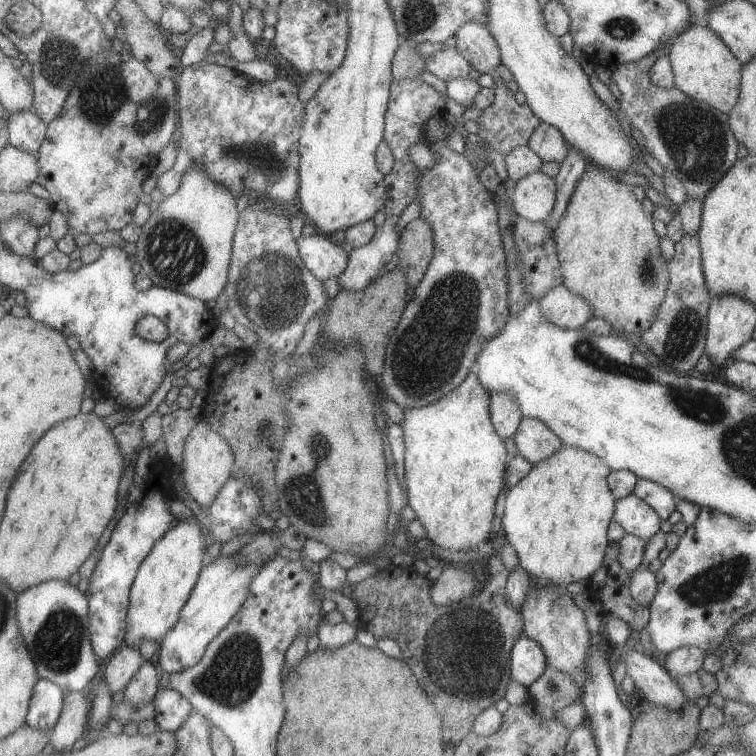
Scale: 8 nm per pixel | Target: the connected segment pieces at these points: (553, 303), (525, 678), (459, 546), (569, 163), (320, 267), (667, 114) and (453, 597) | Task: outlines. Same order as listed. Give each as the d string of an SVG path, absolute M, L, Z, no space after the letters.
M563 284L546 291L538 302L544 318L563 329L580 329L593 317L589 304Z
M524 634L514 643L510 666L512 680L529 687L544 674L547 660L542 647Z
M474 364L466 380L438 402L419 409L406 409L402 424L405 438L405 478L408 505L434 545L470 552L490 541L496 498L505 484L510 456L504 439L496 432L489 409L491 394L482 386Z
M569 146L568 156L560 164L560 172L553 178L558 187L557 199L549 218L545 221L546 228L552 233L552 236L559 225L559 220L567 211L579 178L589 165L590 162L579 150Z
M315 233L297 240L300 258L305 267L322 282L328 278L339 278L349 263L346 247L334 244L326 236Z
M666 41L644 58L638 59L636 62L616 66L612 70L611 78L621 90L622 97L619 100L621 110L631 118L632 133L639 139L642 151L644 153L650 152L664 166L664 169L670 169L672 172L680 175L682 184L686 187L688 197L704 199L738 160L736 151L738 150L739 142L735 140L729 123L729 115L715 109L713 106L690 98L680 89L662 89L651 81L650 68L660 57L665 57L669 54L670 47L671 42Z
M462 567L446 568L431 584L431 599L435 605L451 605L455 602L472 597L474 592L474 577L465 572Z

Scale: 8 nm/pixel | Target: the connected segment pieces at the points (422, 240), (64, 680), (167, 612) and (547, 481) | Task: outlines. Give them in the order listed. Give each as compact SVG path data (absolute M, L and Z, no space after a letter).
M421 216L403 229L397 256L410 286L418 286L433 257L435 247L432 227Z
M52 579L36 586L30 587L25 591L17 594L17 621L19 622L19 627L27 644L28 650L30 651L30 656L34 661L37 668L37 673L40 679L48 679L55 682L64 691L84 691L87 684L98 674L100 670L100 659L96 656L91 645L91 634L89 629L89 602L86 595L81 592L77 586L72 586L68 581L61 581L60 579Z
M194 514L188 521L179 520L172 530L155 542L150 554L138 567L129 596L124 644L138 648L144 639L161 642L165 634L176 626L179 612L190 598L204 568L202 558L205 554L206 540L200 527Z
M563 444L556 454L535 464L517 485L511 486L501 524L507 542L517 552L521 569L531 578L566 587L572 582L590 580L600 570L610 542L607 532L617 501L607 483L611 471L595 454Z

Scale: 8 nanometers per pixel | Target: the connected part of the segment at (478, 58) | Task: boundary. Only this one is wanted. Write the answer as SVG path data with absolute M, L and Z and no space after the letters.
M467 22L454 36L460 54L481 74L495 76L496 69L503 64L498 43L488 26Z

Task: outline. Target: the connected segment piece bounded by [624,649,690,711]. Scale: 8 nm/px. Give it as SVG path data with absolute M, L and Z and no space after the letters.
M634 649L624 657L627 674L635 682L638 696L656 706L679 711L690 700L680 683L655 655L649 656Z

